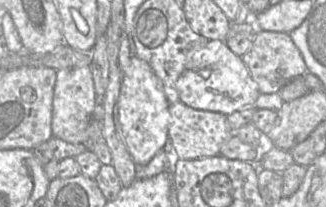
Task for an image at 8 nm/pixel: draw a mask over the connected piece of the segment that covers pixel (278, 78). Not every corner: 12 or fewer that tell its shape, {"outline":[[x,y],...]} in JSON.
{"outline":[[257,30],[241,59],[260,93],[308,72],[289,33]]}

